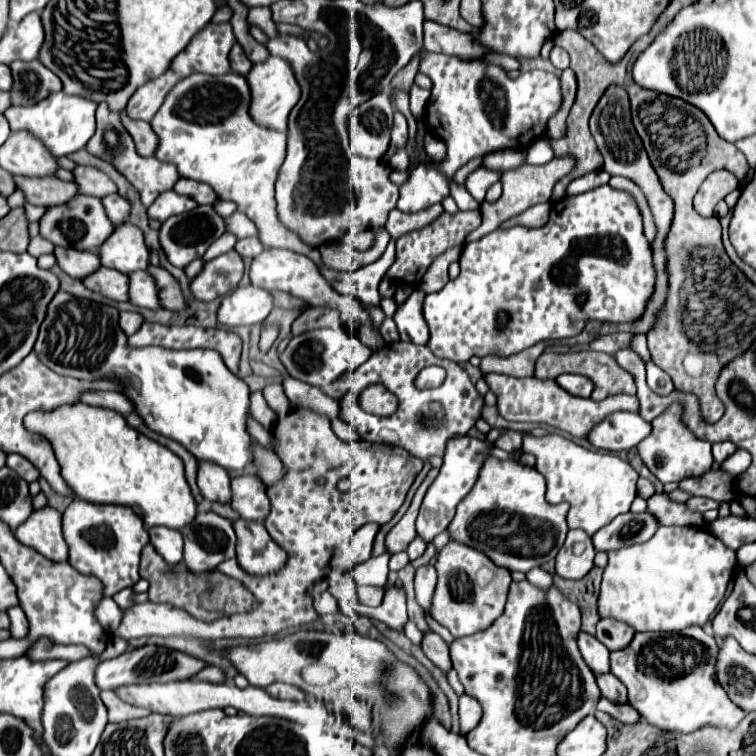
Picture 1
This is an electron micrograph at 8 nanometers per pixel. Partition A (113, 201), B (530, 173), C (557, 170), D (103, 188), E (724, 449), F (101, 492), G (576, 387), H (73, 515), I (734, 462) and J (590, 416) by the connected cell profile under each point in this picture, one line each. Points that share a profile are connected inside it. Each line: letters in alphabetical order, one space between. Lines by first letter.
A
B C
D
E
F
G
H
I
J

